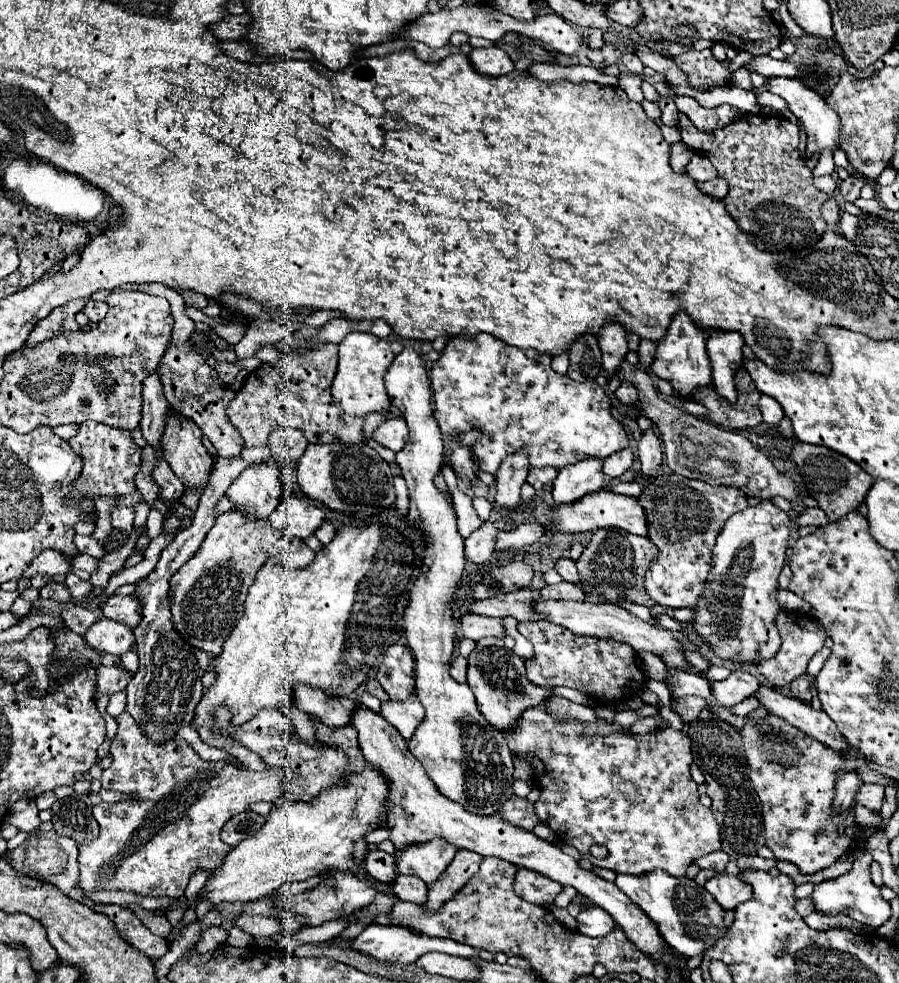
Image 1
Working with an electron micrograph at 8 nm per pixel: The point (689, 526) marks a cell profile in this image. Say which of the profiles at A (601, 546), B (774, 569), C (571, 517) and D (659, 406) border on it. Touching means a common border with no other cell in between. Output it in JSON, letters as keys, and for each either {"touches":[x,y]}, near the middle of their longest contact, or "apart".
{"A":{"touches":[648,569]},"B":{"touches":[711,555]},"C":{"touches":[644,515]},"D":{"touches":[710,484]}}

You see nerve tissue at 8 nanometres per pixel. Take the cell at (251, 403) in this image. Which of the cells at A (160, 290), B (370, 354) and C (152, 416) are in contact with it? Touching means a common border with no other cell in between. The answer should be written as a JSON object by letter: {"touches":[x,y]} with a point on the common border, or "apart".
{"A":{"touches":[232,423]},"B":{"touches":[330,389]},"C":"apart"}

